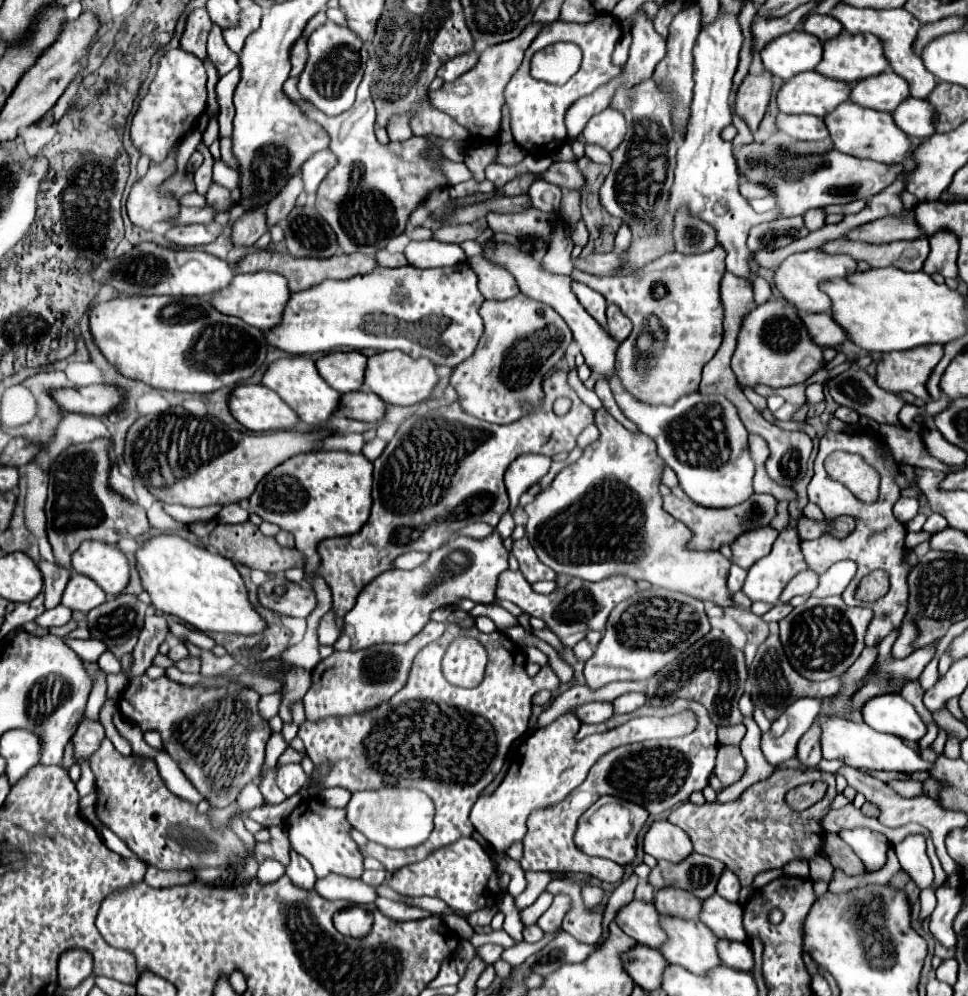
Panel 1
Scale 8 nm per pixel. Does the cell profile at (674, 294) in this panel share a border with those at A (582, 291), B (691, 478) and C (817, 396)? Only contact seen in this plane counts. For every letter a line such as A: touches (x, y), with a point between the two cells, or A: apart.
A: touches (592, 288)
B: touches (660, 403)
C: apart

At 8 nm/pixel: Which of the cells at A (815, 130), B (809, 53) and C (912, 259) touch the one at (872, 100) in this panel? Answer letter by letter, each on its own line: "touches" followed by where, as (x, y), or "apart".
A: apart
B: apart
C: apart

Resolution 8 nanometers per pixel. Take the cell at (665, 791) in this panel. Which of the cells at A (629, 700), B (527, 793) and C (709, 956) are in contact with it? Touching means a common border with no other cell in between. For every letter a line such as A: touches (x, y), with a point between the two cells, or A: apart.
A: touches (638, 709)
B: touches (615, 748)
C: apart

